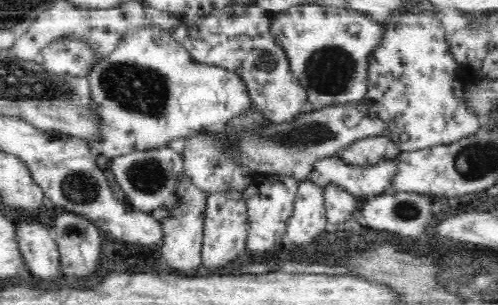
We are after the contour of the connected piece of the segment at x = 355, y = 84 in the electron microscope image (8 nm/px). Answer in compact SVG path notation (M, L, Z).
M302 3L276 14L270 34L290 62L291 73L307 91L312 108L360 103L368 90L367 70L384 29L363 13L318 3Z

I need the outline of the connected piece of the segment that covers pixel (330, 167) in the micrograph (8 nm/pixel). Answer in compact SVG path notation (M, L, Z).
M398 153L392 161L384 158L378 165L366 167L346 165L335 155L319 161L313 168L309 180L320 189L333 184L362 202L387 192L398 169Z

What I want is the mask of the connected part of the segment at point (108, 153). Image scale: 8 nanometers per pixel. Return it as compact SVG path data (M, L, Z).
M154 24L129 32L110 56L93 66L87 78L101 127L99 137L86 143L95 144L99 156L111 160L224 126L253 104L237 73L196 61L182 44Z

